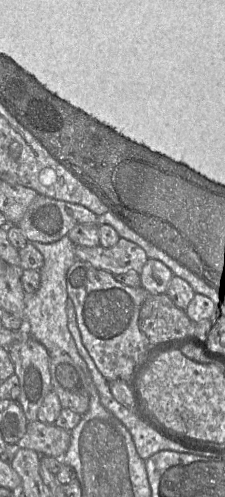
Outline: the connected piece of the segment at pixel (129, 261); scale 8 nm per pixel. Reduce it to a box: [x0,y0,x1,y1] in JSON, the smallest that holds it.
[75,238,148,275]

